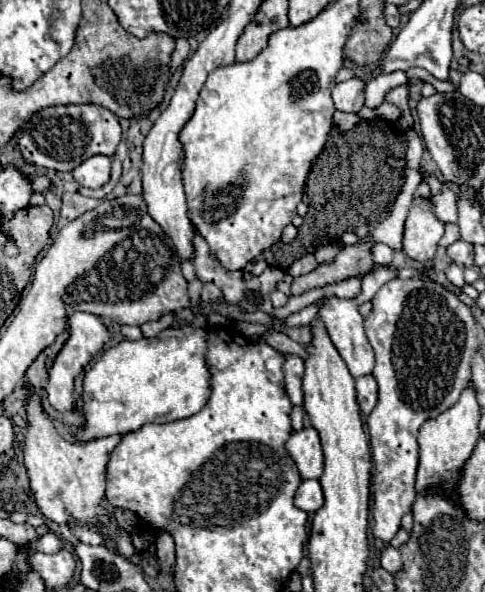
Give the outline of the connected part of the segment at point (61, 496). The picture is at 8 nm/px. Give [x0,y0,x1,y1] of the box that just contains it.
[23,383,123,525]

